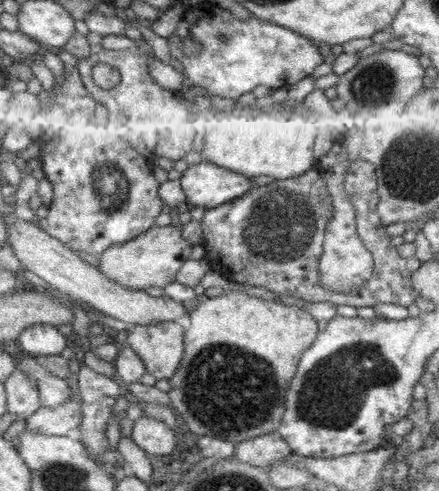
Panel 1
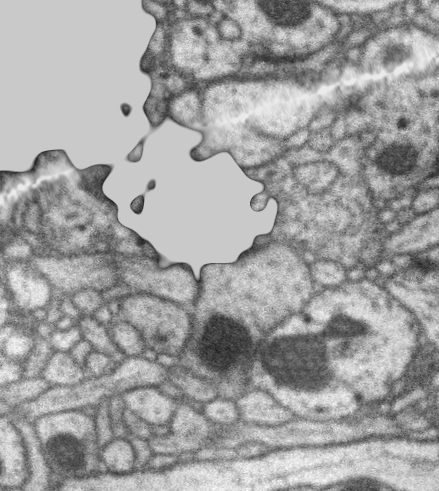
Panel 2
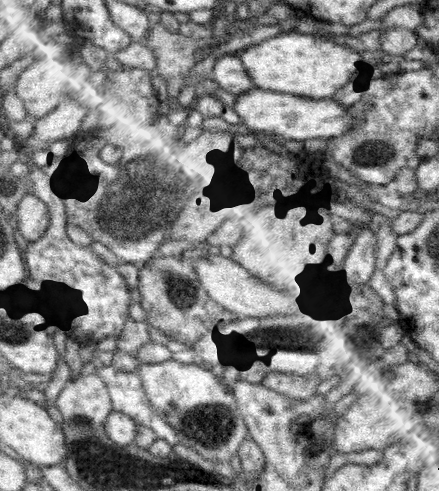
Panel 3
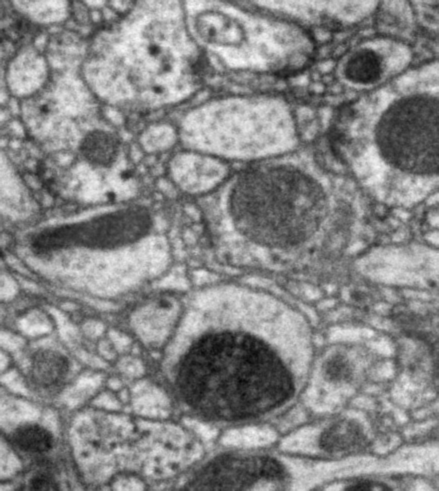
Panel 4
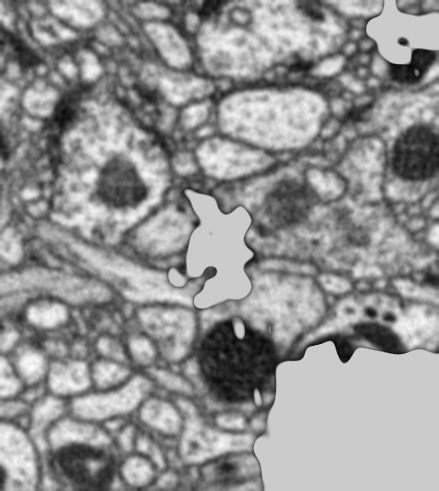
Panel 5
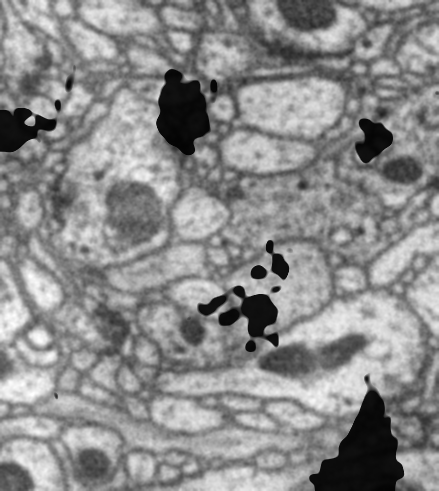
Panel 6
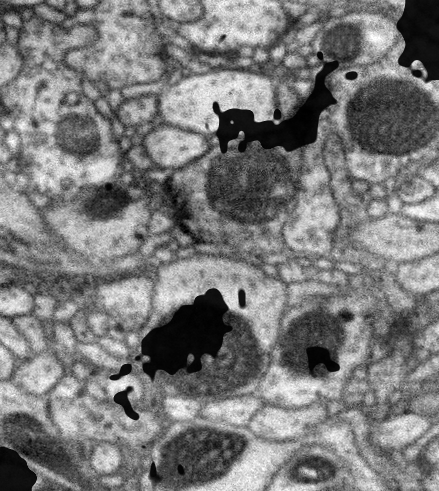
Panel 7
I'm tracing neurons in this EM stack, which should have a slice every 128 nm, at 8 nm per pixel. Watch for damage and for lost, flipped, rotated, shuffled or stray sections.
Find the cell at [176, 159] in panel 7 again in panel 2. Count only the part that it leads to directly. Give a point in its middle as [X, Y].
[222, 144]

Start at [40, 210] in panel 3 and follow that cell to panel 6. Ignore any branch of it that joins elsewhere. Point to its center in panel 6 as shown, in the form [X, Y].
[47, 294]

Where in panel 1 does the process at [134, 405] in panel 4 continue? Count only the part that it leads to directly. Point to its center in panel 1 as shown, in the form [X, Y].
[157, 439]

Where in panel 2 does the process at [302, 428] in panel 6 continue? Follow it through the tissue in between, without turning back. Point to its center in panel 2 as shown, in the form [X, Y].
[255, 406]

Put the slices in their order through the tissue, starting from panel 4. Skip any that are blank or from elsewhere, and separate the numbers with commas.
4, 7, 1, 5, 2, 6, 3

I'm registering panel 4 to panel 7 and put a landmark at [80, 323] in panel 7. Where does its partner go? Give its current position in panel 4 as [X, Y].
[109, 343]

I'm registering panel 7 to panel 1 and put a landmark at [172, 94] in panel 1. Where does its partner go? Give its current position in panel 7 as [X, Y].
[157, 53]

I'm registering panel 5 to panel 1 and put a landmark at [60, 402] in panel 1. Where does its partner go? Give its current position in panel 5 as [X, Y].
[64, 381]

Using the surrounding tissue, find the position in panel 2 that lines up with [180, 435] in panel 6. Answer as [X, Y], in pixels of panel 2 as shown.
[161, 424]

